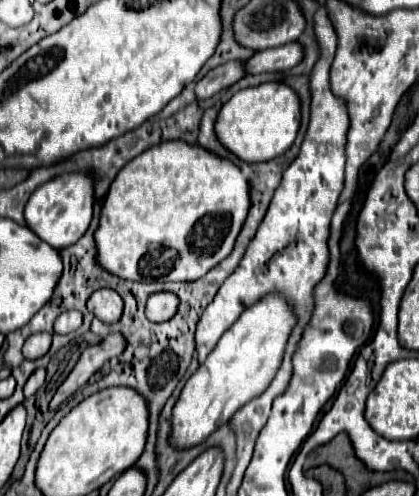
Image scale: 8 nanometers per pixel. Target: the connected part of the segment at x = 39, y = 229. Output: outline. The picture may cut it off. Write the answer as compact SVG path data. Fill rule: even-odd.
M69 173L61 175L39 189L29 197L25 205L25 221L39 239L49 243L55 249L69 247L83 237L93 217L93 177L87 173Z

